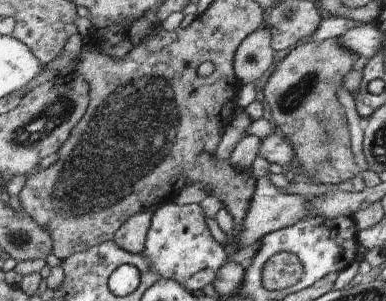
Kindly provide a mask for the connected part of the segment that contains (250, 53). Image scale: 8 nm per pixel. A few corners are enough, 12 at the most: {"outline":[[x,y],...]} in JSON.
{"outline":[[269,29],[251,32],[236,47],[232,70],[241,85],[272,64]]}

